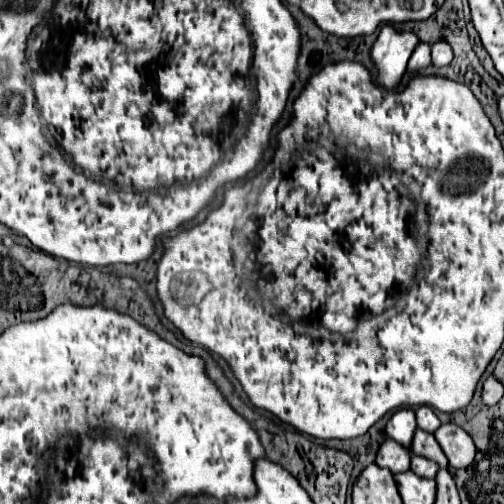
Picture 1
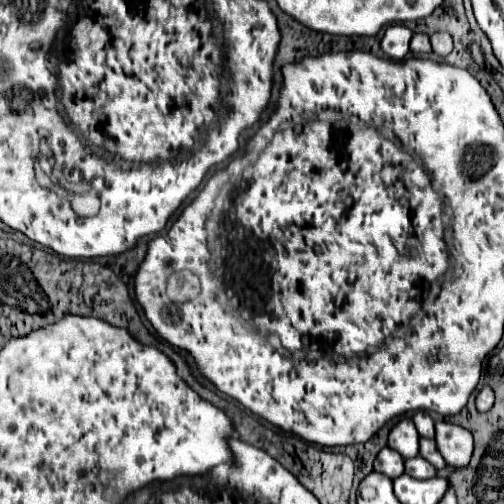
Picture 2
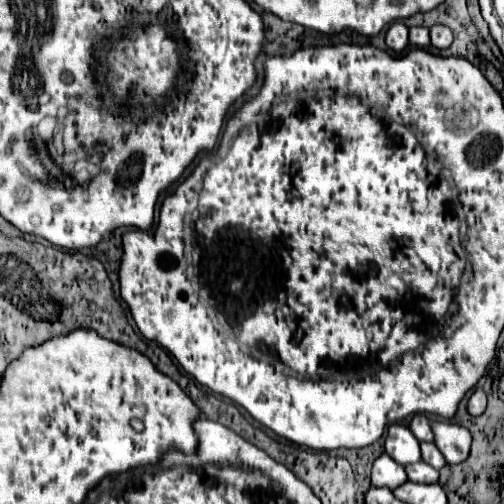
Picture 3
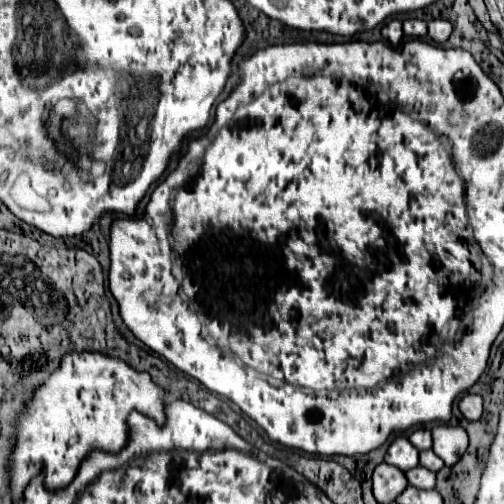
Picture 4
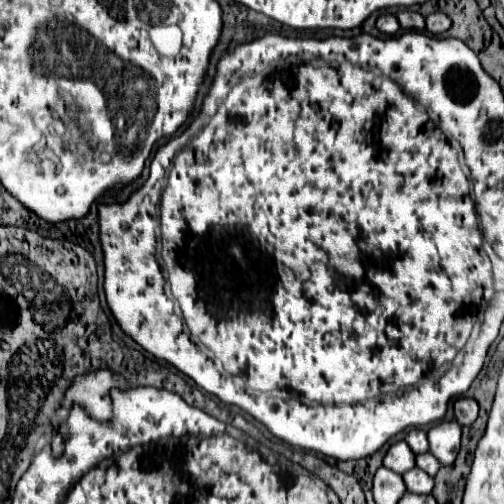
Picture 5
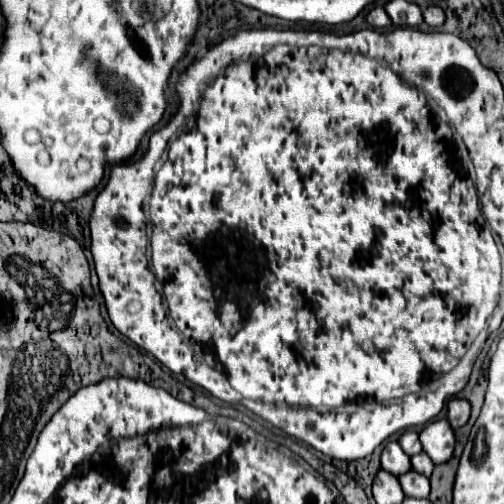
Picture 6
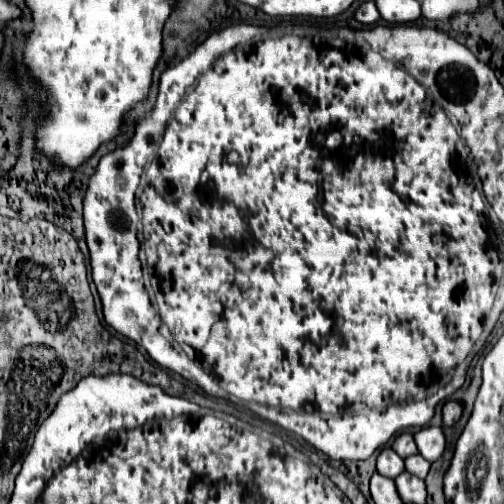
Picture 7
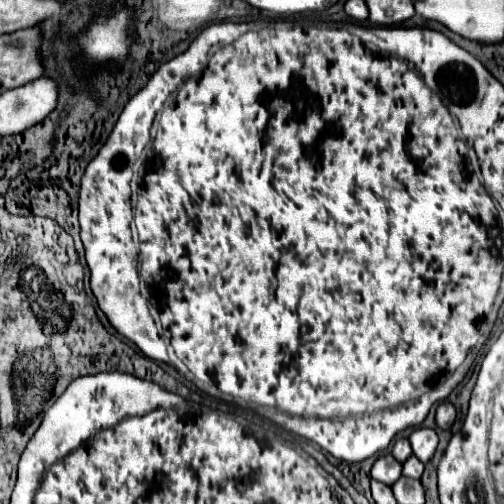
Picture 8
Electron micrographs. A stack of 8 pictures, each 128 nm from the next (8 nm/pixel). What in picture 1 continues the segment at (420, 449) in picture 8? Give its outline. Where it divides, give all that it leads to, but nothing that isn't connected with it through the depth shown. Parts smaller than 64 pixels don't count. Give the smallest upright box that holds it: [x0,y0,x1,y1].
[434,424,476,468]

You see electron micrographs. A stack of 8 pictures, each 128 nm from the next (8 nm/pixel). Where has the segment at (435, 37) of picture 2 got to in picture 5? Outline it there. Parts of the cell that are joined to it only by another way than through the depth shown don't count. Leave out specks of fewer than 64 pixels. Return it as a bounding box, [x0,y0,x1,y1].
[426,12,452,34]

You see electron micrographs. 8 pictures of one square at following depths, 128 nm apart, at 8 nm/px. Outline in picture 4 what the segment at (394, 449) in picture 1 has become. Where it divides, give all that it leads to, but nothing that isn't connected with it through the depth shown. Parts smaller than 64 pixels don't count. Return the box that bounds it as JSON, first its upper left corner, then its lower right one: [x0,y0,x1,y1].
[372,462,408,502]

